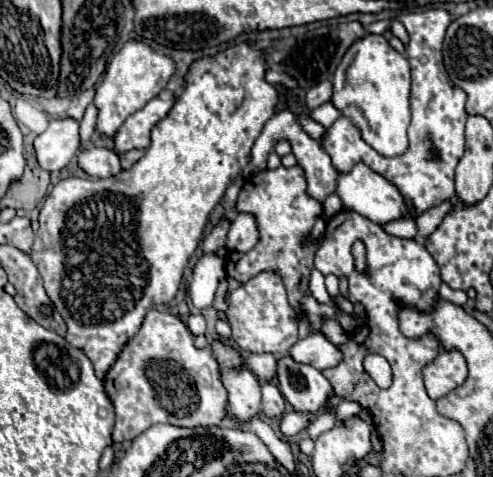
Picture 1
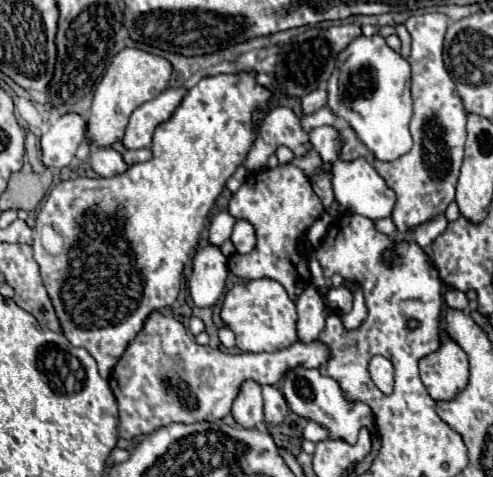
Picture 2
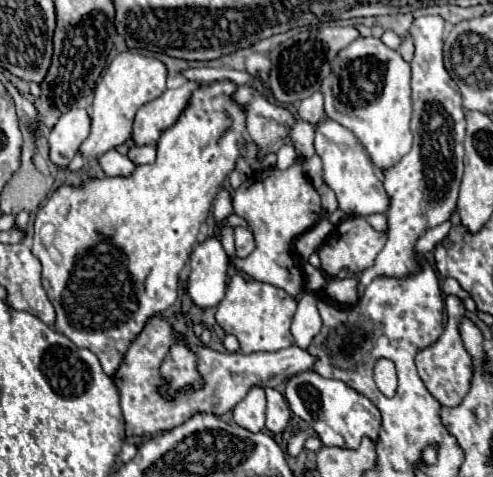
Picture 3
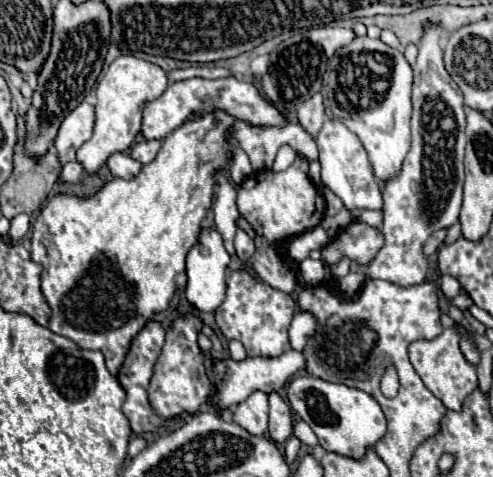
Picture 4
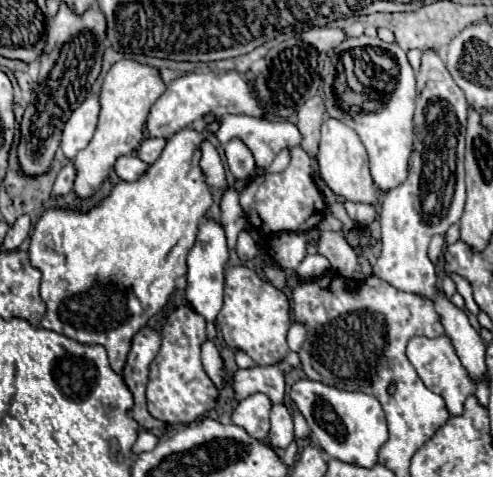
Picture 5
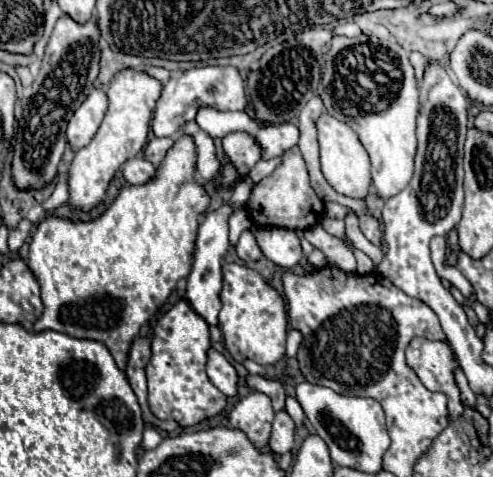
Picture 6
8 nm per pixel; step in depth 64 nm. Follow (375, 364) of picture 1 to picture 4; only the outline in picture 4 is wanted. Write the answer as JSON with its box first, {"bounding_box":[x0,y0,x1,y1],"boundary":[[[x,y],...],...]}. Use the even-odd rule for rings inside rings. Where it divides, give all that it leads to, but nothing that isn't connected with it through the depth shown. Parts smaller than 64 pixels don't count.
{"bounding_box":[380,366,398,398],"boundary":[[[386,366],[384,368],[384,374],[380,378],[380,390],[386,398],[394,398],[396,392],[398,392],[398,376],[396,376],[396,370],[394,366]]]}

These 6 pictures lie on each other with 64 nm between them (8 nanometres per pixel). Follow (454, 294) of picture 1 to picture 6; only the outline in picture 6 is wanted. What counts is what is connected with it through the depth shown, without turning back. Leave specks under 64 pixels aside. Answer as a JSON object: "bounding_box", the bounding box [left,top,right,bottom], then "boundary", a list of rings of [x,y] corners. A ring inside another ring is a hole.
{"bounding_box":[406,338,464,420],"boundary":[[[414,338],[406,348],[406,362],[428,390],[448,396],[450,420],[456,420],[464,412],[464,404],[460,402],[460,388],[454,380],[454,372],[460,366],[452,354],[450,344]]]}

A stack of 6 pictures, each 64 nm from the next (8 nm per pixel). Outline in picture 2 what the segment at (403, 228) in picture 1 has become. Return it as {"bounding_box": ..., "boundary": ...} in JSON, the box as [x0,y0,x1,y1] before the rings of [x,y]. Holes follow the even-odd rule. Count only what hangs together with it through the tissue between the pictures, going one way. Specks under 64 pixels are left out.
{"bounding_box":[374,218,400,238],"boundary":[[[384,218],[384,220],[376,220],[374,224],[376,224],[376,228],[378,228],[380,232],[388,234],[390,238],[398,238],[398,236],[400,236],[400,232],[396,230],[396,224],[394,224],[390,218]]]}

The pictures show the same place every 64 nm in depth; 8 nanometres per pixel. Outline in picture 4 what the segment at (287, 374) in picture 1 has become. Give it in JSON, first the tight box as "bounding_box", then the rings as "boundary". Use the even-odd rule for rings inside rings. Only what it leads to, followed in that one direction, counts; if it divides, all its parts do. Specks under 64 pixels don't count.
{"bounding_box":[286,376,386,456],"boundary":[[[296,376],[286,390],[292,410],[314,430],[320,446],[326,452],[340,452],[342,456],[364,456],[368,446],[374,446],[386,432],[386,418],[372,396],[358,388],[326,382],[316,376]]]}

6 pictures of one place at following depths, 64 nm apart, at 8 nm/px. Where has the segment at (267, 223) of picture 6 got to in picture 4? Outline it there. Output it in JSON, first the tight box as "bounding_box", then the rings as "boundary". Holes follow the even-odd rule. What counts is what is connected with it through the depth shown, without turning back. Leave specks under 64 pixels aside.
{"bounding_box":[236,156,324,294],"boundary":[[[298,156],[294,164],[284,172],[272,172],[272,170],[256,172],[248,176],[248,180],[244,180],[244,184],[236,188],[236,192],[238,192],[236,200],[238,212],[250,222],[250,226],[256,232],[254,238],[256,252],[248,260],[248,266],[272,288],[278,288],[288,294],[294,292],[298,284],[296,278],[298,268],[290,264],[284,250],[280,248],[286,244],[286,240],[314,228],[324,218],[324,198],[308,176],[308,160],[304,156]]]}

